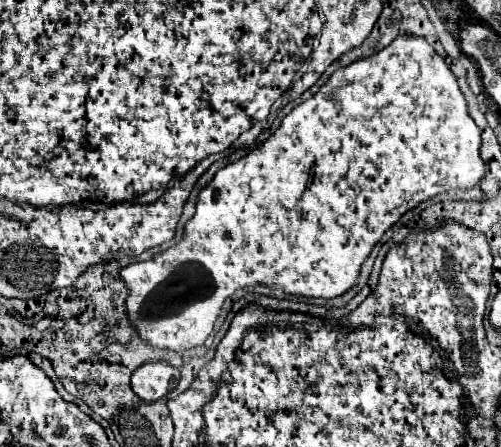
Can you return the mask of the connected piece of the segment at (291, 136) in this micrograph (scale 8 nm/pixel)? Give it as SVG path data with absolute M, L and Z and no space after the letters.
M396 37L386 49L372 55L370 59L358 59L356 63L338 69L326 85L320 87L320 91L304 101L302 105L294 107L280 123L280 127L272 133L272 137L252 149L246 157L240 161L234 161L220 169L212 183L202 189L196 203L196 215L186 223L184 237L174 247L154 255L150 261L140 261L124 267L120 271L122 279L126 281L130 289L130 297L126 299L128 307L128 319L138 329L140 337L152 343L154 347L170 347L174 351L186 351L190 347L202 345L206 337L212 333L212 325L216 317L220 315L220 309L224 301L236 291L244 287L256 287L260 283L266 285L278 285L282 291L302 297L322 297L322 299L334 299L348 289L356 285L360 265L370 255L372 247L380 241L384 231L388 231L406 211L414 209L418 203L436 197L438 193L450 191L450 189L466 189L476 185L484 175L484 163L480 159L480 129L468 115L466 99L456 83L454 73L446 65L444 57L440 57L424 39L420 37Z

